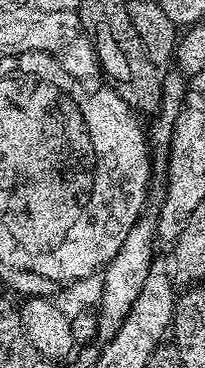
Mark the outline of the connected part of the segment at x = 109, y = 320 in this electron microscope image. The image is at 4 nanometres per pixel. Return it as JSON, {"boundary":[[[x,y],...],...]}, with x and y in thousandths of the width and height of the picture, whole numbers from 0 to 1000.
{"boundary":[[[893,201],[795,207],[800,264],[780,274],[780,299],[756,304],[741,348],[727,342],[712,356],[712,375],[732,391],[732,429],[741,438],[741,484],[722,492],[722,533],[702,549],[702,582],[673,590],[654,622],[615,639],[615,655],[595,660],[595,677],[502,728],[507,772],[488,780],[483,859],[483,918],[522,927],[546,908],[585,889],[590,872],[624,859],[654,818],[673,818],[673,796],[693,796],[693,774],[712,774],[712,753],[732,742],[751,696],[741,668],[771,660],[761,614],[790,557],[810,546],[820,522],[820,424],[839,405],[839,364],[859,340],[859,321],[878,304],[878,285],[898,274],[907,223]]]}

